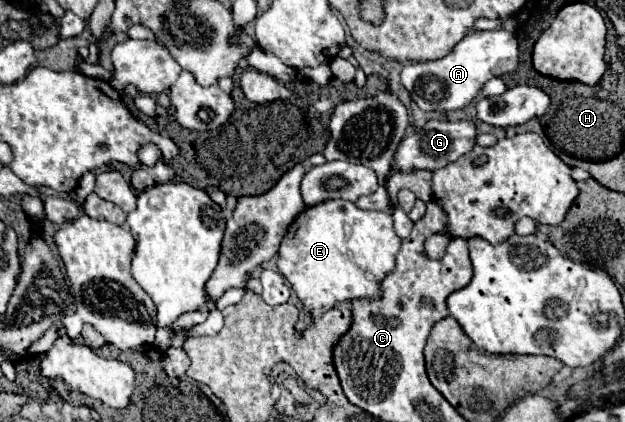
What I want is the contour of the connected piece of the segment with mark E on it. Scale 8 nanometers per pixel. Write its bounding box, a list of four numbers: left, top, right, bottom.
[278,200,400,316]

